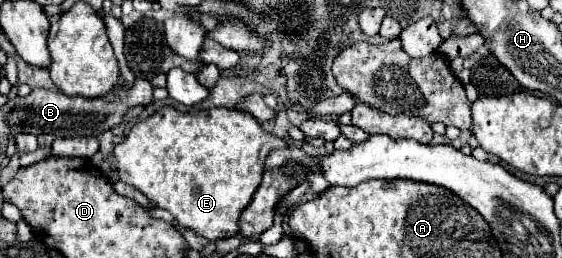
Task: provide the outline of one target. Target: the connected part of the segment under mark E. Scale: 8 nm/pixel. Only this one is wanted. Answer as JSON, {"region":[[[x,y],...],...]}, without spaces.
{"region":[[[163,105],[161,109],[157,109],[157,111],[155,111],[153,115],[149,115],[147,119],[135,123],[133,129],[129,131],[129,135],[115,147],[113,155],[115,155],[115,161],[117,161],[117,171],[119,171],[121,181],[125,181],[125,183],[137,187],[151,203],[155,203],[155,207],[169,211],[181,227],[187,227],[187,229],[195,231],[199,237],[203,237],[203,239],[207,239],[207,241],[219,241],[219,239],[235,236],[236,233],[239,232],[237,223],[241,212],[247,207],[247,203],[251,201],[251,195],[255,193],[255,187],[259,187],[261,177],[263,177],[263,161],[265,161],[265,157],[269,155],[269,151],[275,149],[275,147],[285,148],[288,147],[288,144],[284,139],[279,139],[279,137],[267,133],[267,131],[257,123],[257,119],[255,119],[253,115],[249,115],[249,113],[243,113],[243,111],[237,111],[237,109],[225,109],[225,107],[223,107],[223,109],[197,111],[197,113],[183,113],[183,111],[177,111],[177,109],[171,107],[171,105]]]}

